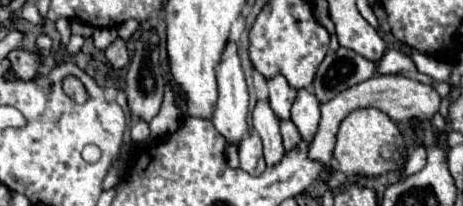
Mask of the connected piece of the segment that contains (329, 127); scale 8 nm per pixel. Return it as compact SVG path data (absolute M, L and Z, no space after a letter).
M378 75L378 77L372 77L364 83L358 83L342 93L338 93L334 99L326 101L320 105L322 109L322 119L320 119L320 125L318 125L318 131L312 139L312 145L310 145L310 159L316 159L316 161L322 161L324 165L330 165L332 161L332 151L334 151L334 143L336 143L336 133L338 133L338 127L342 123L342 119L354 111L354 109L360 109L360 107L374 107L374 109L380 109L384 111L390 119L394 121L432 121L434 115L438 113L440 109L440 95L436 93L434 87L430 85L424 85L416 79L410 79L410 77L402 77L402 75Z

